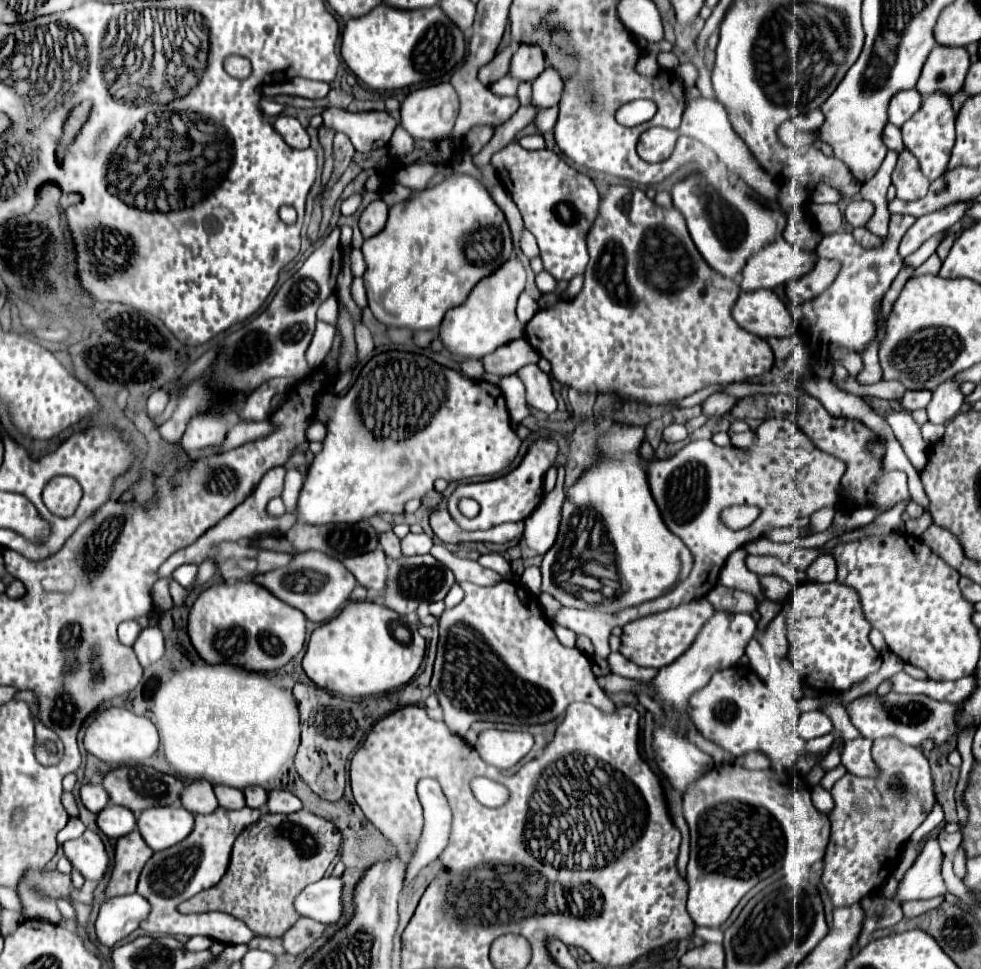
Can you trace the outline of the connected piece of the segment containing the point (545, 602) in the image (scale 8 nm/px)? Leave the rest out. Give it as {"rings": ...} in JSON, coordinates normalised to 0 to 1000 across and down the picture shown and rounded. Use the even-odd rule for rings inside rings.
{"rings":[[[552,613],[548,619],[550,619],[550,625],[555,627],[559,638],[563,638],[563,634],[567,634],[567,630],[573,627],[573,623],[565,615],[561,615],[561,613]]]}

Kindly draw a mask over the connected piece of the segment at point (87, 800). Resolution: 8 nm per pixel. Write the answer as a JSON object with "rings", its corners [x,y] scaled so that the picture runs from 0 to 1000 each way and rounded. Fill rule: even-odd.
{"rings":[[[86,809],[82,813],[82,824],[84,824],[86,832],[96,840],[100,840],[102,836],[106,836],[112,830],[110,817],[106,815],[104,809]]]}

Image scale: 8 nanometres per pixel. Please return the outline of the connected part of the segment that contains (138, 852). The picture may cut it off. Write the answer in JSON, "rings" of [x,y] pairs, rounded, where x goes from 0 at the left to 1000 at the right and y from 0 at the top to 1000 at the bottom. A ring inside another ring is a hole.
{"rings":[[[137,857],[130,863],[124,863],[118,871],[118,883],[116,883],[116,898],[114,906],[108,916],[108,925],[124,925],[139,921],[141,904],[147,896],[147,892],[155,885],[153,873],[145,867],[143,859]]]}

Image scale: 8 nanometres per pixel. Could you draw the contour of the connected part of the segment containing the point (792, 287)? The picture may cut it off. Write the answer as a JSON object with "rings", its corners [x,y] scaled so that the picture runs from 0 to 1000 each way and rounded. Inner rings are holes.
{"rings":[[[834,266],[828,281],[824,281],[820,287],[803,293],[803,305],[807,308],[809,314],[818,314],[818,312],[830,308],[840,297],[844,297],[846,291],[850,291],[854,279],[856,279],[856,270]]]}

